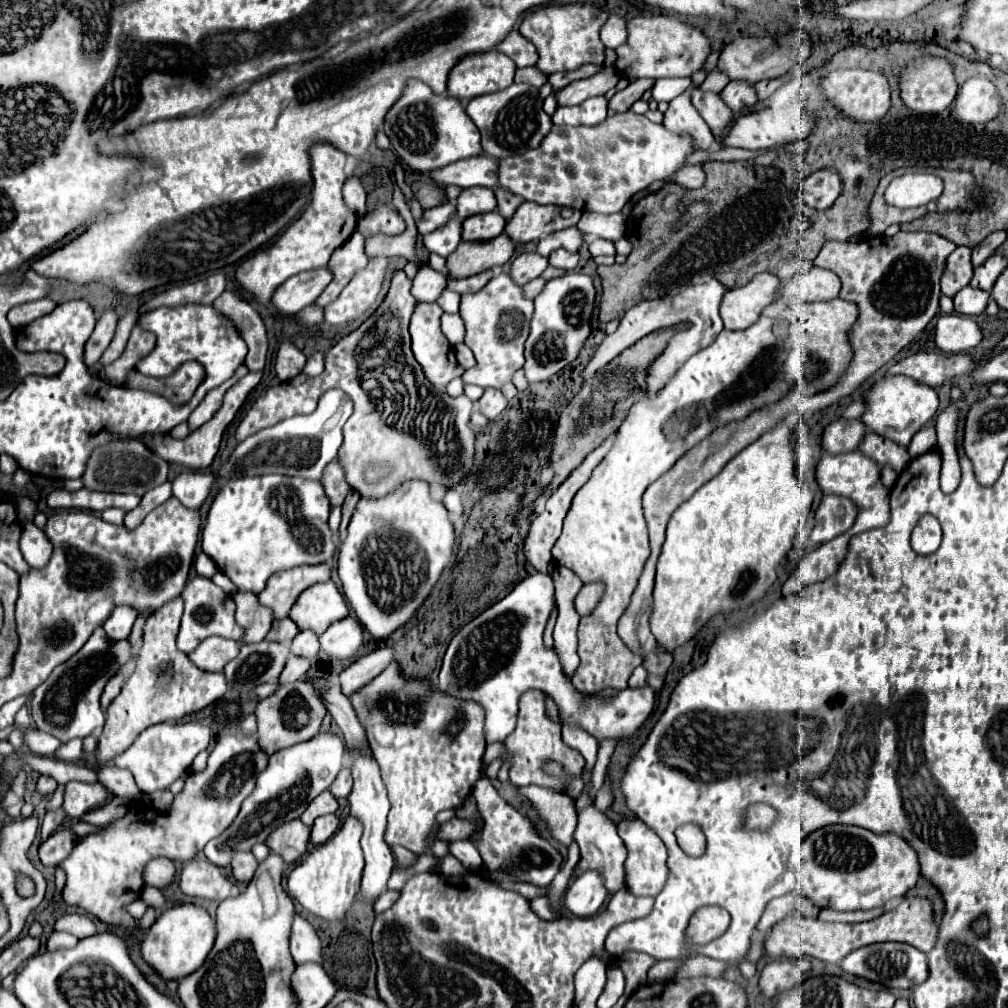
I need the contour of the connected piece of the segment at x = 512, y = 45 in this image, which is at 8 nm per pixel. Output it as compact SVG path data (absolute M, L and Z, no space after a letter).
M518 30L510 32L510 36L508 36L502 44L498 44L496 50L502 52L502 54L506 54L506 56L510 56L510 58L516 62L518 68L534 66L536 60L538 60L538 58L536 58L538 54L536 54L534 44L530 44L524 36L520 36Z

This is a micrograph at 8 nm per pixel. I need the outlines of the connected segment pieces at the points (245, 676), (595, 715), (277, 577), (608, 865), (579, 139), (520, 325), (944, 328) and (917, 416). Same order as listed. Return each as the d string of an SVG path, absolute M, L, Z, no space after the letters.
M286 642L244 644L240 654L224 668L228 686L238 692L252 692L258 684L278 682L290 654L290 644Z
M534 574L522 580L506 598L492 604L488 610L484 610L480 616L476 616L472 622L462 626L458 634L450 640L450 646L446 648L442 670L440 670L440 690L458 696L458 698L470 698L478 700L486 708L486 742L498 742L506 740L514 728L516 728L516 716L518 716L518 700L522 692L526 690L542 690L548 692L548 696L558 706L558 716L562 724L574 724L582 730L590 732L596 740L602 738L624 738L632 736L638 726L650 716L654 708L654 690L652 688L626 688L616 692L612 698L604 698L602 694L582 694L574 688L572 678L564 674L558 652L554 648L546 648L542 642L542 634L546 628L546 622L550 618L550 612L554 608L554 582L550 574Z
M296 566L270 576L266 588L258 594L258 602L274 612L274 620L288 616L294 600L312 584L330 580L330 566Z
M594 804L578 814L578 826L576 826L574 838L576 838L578 846L580 846L580 864L578 864L576 872L574 872L574 876L580 876L586 870L600 870L609 895L626 886L626 882L624 882L626 846L624 846L622 838L616 832L616 824L610 822L602 812L598 812L594 808Z
M628 110L606 118L598 126L554 126L550 136L546 136L538 148L498 160L498 188L536 204L554 204L578 208L582 212L612 214L620 212L636 192L674 174L690 152L692 144L688 136L674 136L672 132L666 132L662 124L654 124L646 116Z
M498 272L482 290L464 294L460 302L460 316L466 324L466 346L474 352L476 366L462 374L464 384L482 388L502 388L512 374L524 364L524 342L530 334L530 320L534 304L522 292L508 272Z
M954 314L940 316L934 334L936 334L936 346L944 354L968 352L984 340L980 326L972 318L954 316Z
M886 376L870 388L866 404L868 408L862 416L862 422L872 432L878 432L880 436L886 436L896 444L908 448L912 436L936 414L938 394L930 386L922 386L916 380L910 380L908 376Z

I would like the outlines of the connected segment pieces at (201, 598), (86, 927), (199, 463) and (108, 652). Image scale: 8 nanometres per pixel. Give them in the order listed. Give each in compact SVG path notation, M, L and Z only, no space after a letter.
M196 576L192 582L182 592L184 598L184 616L180 624L180 634L178 634L178 648L186 654L190 654L204 638L208 636L222 636L222 638L232 638L240 640L242 638L242 628L234 622L234 610L236 604L230 594L226 594L222 588L218 588L210 578Z
M66 914L66 916L58 918L54 924L54 930L66 930L78 938L86 938L86 936L92 936L98 932L96 924L84 914Z
M248 372L242 380L238 380L238 382L226 392L224 402L222 402L220 410L212 416L212 420L208 420L206 424L202 424L198 430L190 432L188 438L184 438L184 440L176 440L176 438L172 438L170 434L154 434L154 436L144 436L142 442L144 442L154 454L162 456L166 462L182 464L182 466L192 468L192 470L204 470L204 468L208 468L208 466L212 464L212 460L214 460L218 448L220 448L220 440L222 440L222 434L224 434L226 426L234 420L238 408L240 408L242 402L246 400L248 392L260 382L260 378L262 378L262 372Z
M96 628L88 642L64 664L54 668L46 682L34 690L32 718L38 730L56 736L60 742L74 738L86 738L96 728L104 726L104 714L100 710L100 696L106 682L132 658L132 646L128 640L108 640L104 628Z

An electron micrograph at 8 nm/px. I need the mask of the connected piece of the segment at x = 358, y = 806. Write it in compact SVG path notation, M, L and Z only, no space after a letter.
M352 752L352 776L354 776L354 788L352 794L348 796L350 802L350 816L354 816L356 820L360 820L360 824L364 826L362 832L362 850L364 850L364 872L362 872L362 886L360 886L360 898L364 904L374 904L380 894L386 892L386 884L394 866L394 858L392 852L388 848L388 844L384 842L384 830L386 830L386 816L390 810L390 802L386 796L386 788L382 784L380 778L380 770L374 758L362 756L360 752Z

